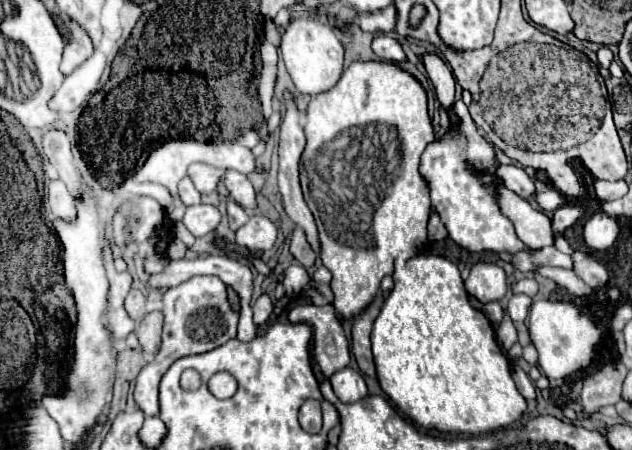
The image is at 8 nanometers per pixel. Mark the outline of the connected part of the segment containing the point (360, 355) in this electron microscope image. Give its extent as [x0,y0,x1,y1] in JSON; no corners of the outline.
[352,295,384,377]

